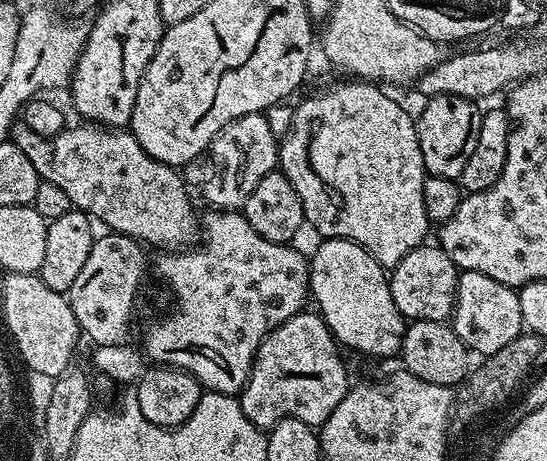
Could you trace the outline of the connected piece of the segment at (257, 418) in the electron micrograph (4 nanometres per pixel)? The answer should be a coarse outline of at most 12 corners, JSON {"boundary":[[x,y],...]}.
{"boundary":[[299,311],[240,392],[263,429],[321,428],[348,390],[338,340]]}

